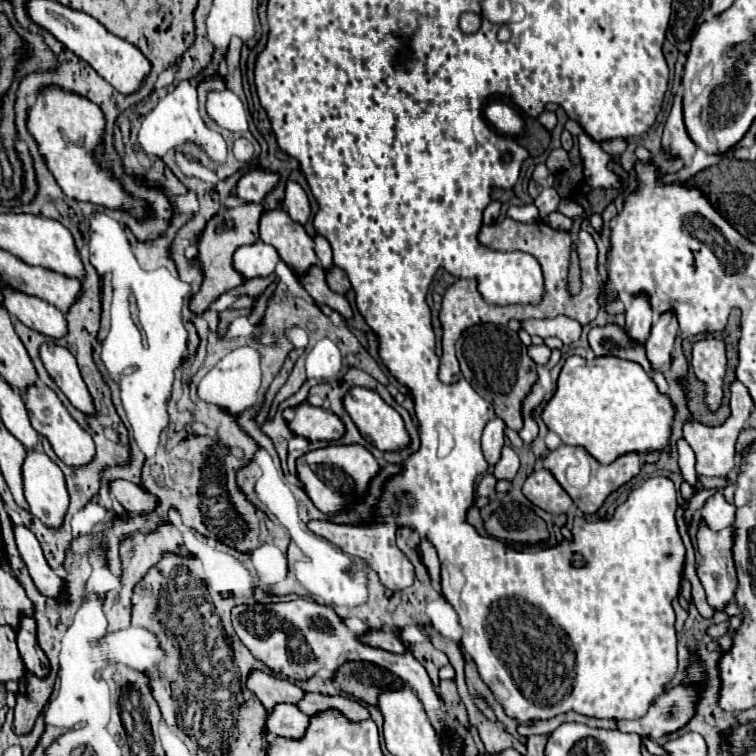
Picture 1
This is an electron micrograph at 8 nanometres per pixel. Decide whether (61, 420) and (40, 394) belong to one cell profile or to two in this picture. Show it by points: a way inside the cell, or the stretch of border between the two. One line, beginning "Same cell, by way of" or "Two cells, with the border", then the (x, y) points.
Same cell, by way of (55, 407)

